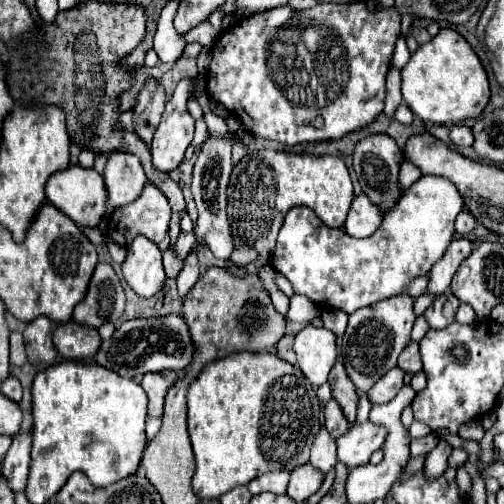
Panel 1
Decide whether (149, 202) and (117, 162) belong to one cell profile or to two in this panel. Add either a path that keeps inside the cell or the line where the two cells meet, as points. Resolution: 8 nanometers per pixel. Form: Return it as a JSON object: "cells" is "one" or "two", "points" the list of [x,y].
{"cells":"two","points":[[110,213],[114,211],[114,209],[123,207],[128,203],[133,203],[134,201],[136,201],[138,197],[141,197],[144,187],[149,182]]}

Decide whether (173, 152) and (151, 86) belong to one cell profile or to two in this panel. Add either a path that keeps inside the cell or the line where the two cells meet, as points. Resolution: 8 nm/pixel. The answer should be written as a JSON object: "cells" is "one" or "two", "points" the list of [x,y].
{"cells":"two","points":[[149,146],[151,146],[154,133],[156,132],[156,129],[160,124],[162,115],[164,114],[167,100]]}

